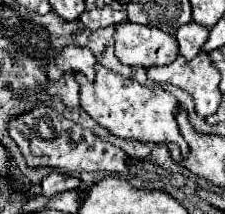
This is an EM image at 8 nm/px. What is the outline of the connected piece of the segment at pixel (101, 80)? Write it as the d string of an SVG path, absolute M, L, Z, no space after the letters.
M98 65L96 79L90 83L82 73L76 75L76 81L80 83L80 99L82 109L104 129L108 129L112 135L128 139L128 141L142 141L142 143L162 143L162 145L178 145L182 151L182 157L188 155L186 141L180 135L176 113L178 113L178 101L164 89L148 89L140 85L134 79L122 79L110 69L104 69Z

